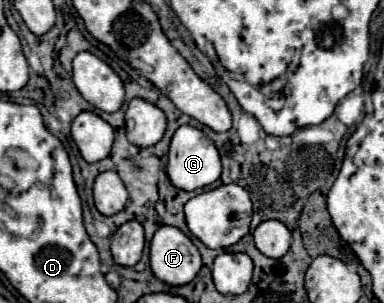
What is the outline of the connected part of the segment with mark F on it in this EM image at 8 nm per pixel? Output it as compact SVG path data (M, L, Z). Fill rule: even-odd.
M175 227L157 229L149 245L149 265L157 279L179 287L195 279L201 269L201 255L187 235Z

